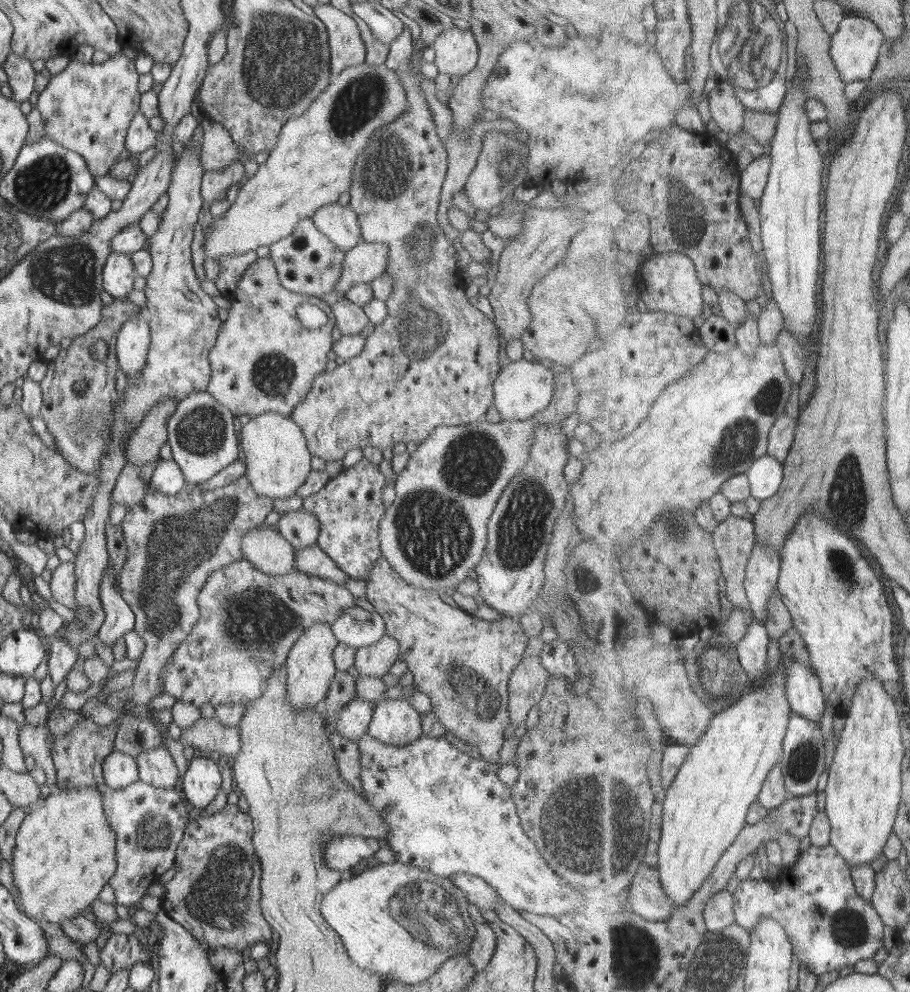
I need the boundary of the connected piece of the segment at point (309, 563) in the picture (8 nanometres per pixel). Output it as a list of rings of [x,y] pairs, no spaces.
[[[318,544],[296,549],[296,570],[324,577],[339,586],[344,586],[347,574],[327,555]]]

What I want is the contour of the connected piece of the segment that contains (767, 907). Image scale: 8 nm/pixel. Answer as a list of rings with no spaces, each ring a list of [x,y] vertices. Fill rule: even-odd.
[[[812,844],[803,851],[800,861],[789,869],[792,872],[788,872],[788,879],[784,880],[781,880],[782,872],[773,880],[764,877],[740,880],[735,892],[738,923],[754,933],[762,917],[780,920],[792,938],[803,968],[807,967],[812,973],[820,976],[835,971],[841,972],[849,967],[855,968],[866,959],[874,959],[886,946],[887,924],[874,902],[860,894],[853,875],[853,863],[840,854],[836,845]]]

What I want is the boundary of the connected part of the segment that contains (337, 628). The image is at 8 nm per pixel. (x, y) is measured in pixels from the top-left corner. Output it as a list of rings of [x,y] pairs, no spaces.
[[[362,607],[342,609],[331,628],[340,643],[346,643],[356,650],[378,642],[385,634],[383,618],[376,611],[364,610]]]

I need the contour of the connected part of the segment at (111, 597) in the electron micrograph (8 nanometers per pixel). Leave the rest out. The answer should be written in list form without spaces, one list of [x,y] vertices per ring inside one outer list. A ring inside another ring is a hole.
[[[104,570],[100,584],[99,600],[104,610],[104,621],[98,631],[98,636],[106,645],[113,648],[119,638],[124,638],[126,632],[134,630],[135,614],[121,598],[115,588],[116,577],[112,571]]]

